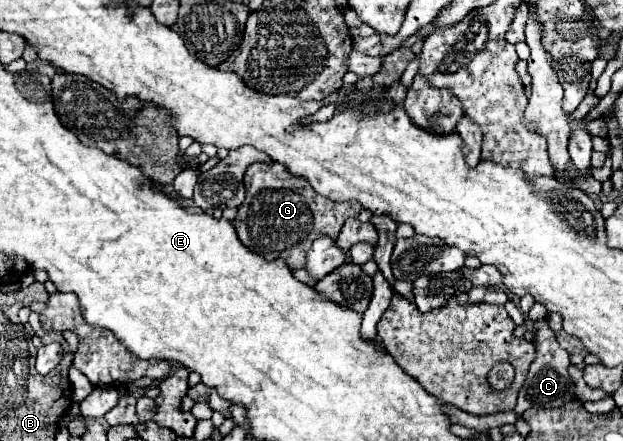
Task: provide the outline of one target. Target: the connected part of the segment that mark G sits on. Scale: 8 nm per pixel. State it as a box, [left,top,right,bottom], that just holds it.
[234,163,362,269]

